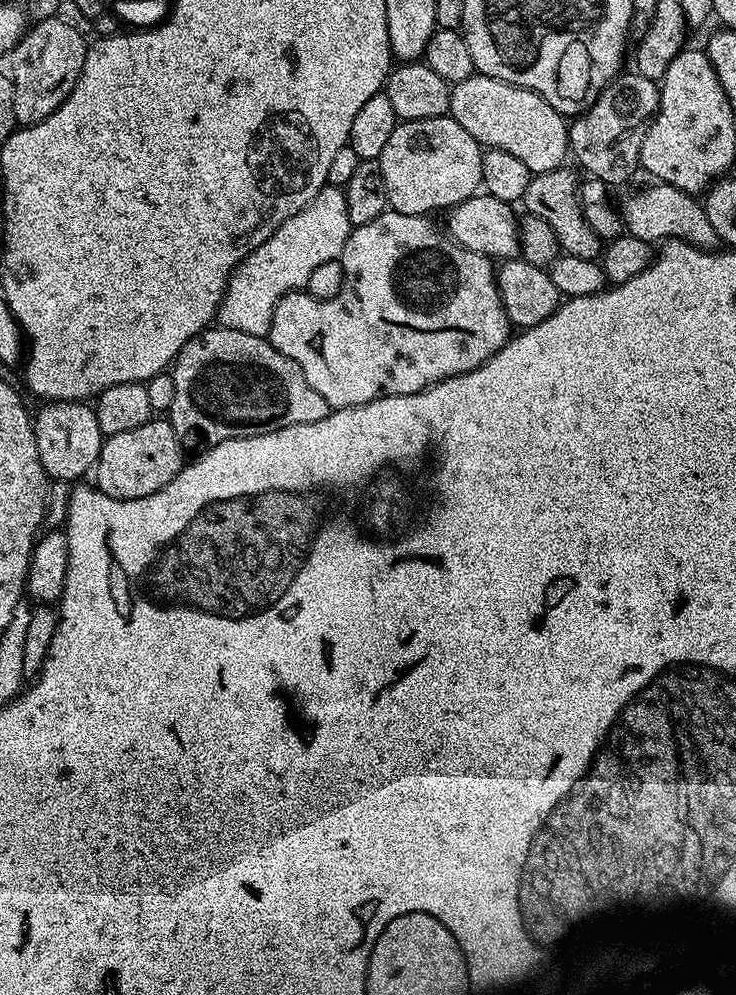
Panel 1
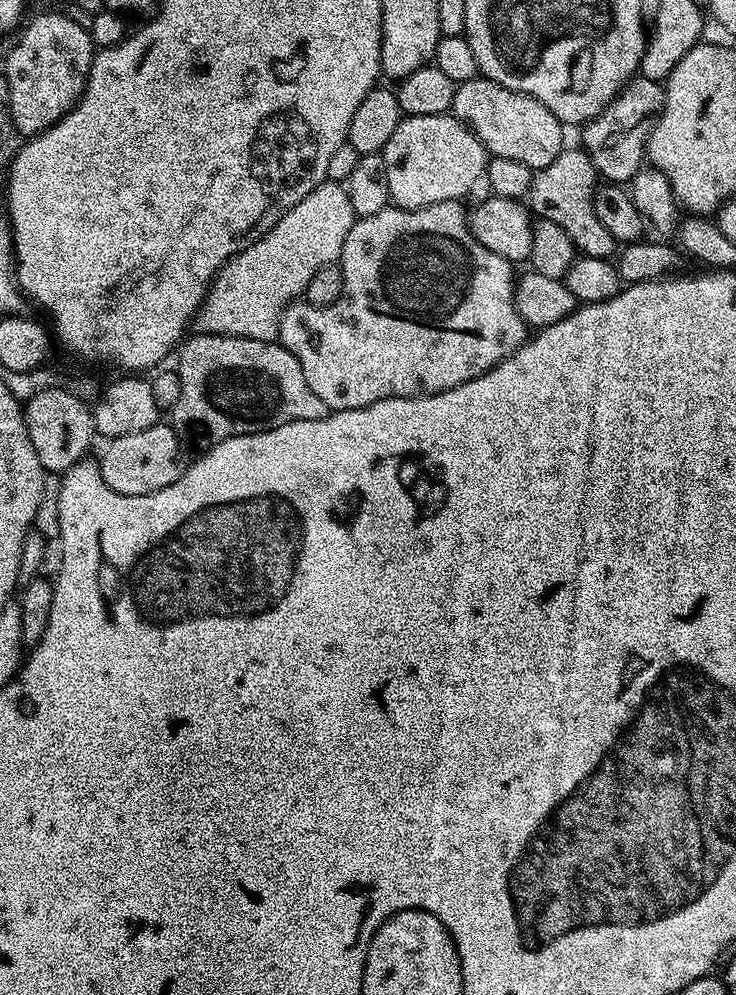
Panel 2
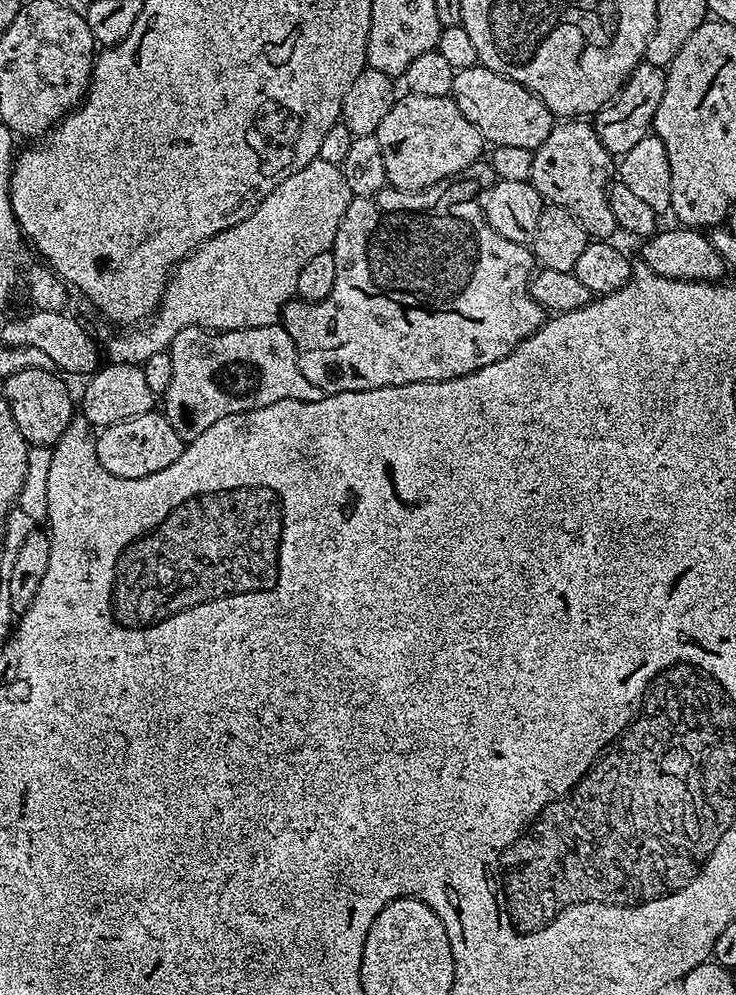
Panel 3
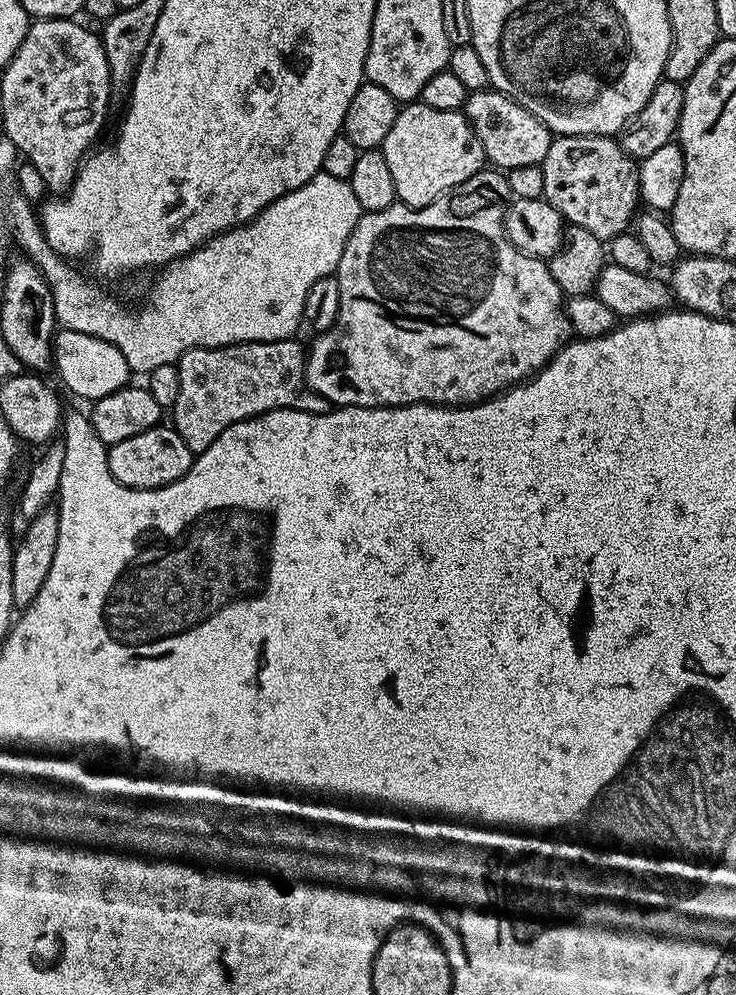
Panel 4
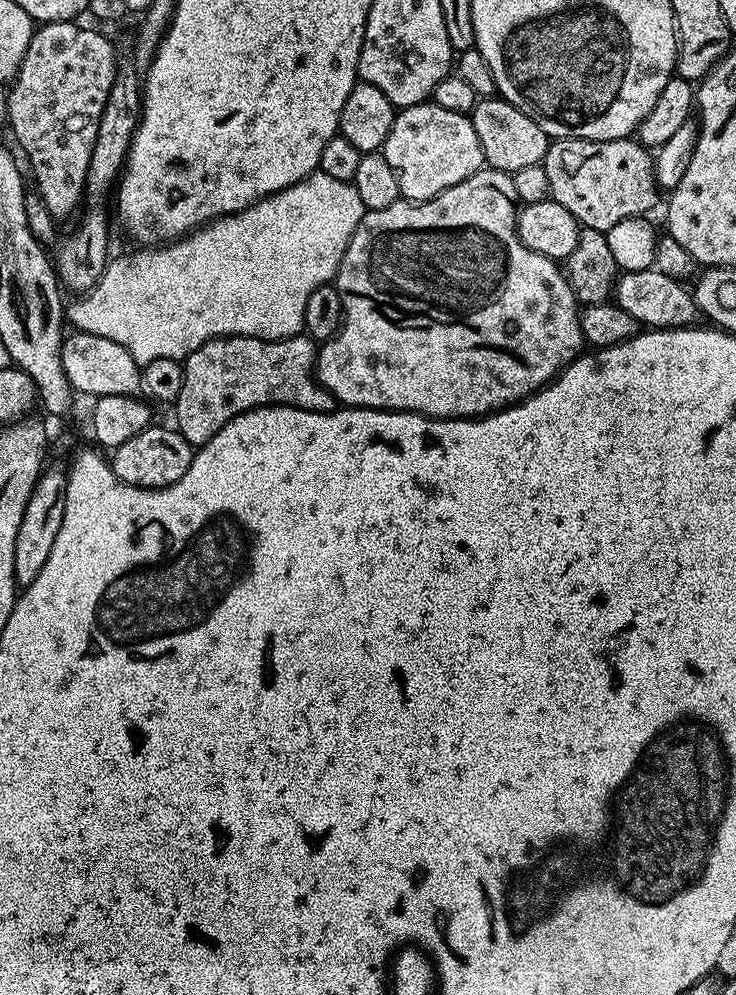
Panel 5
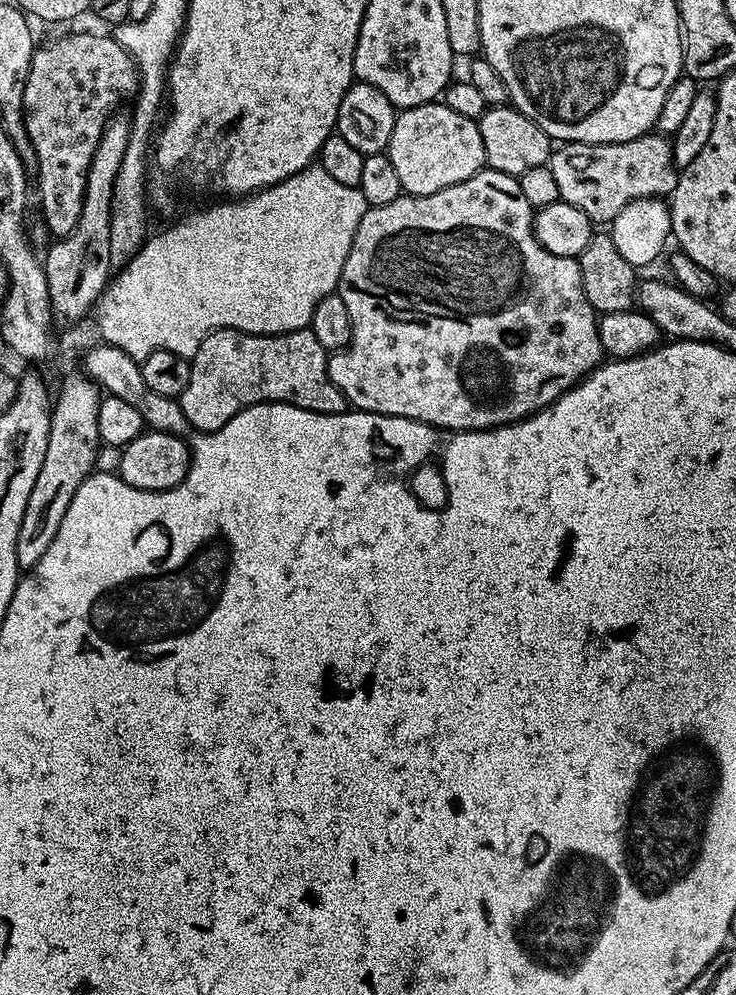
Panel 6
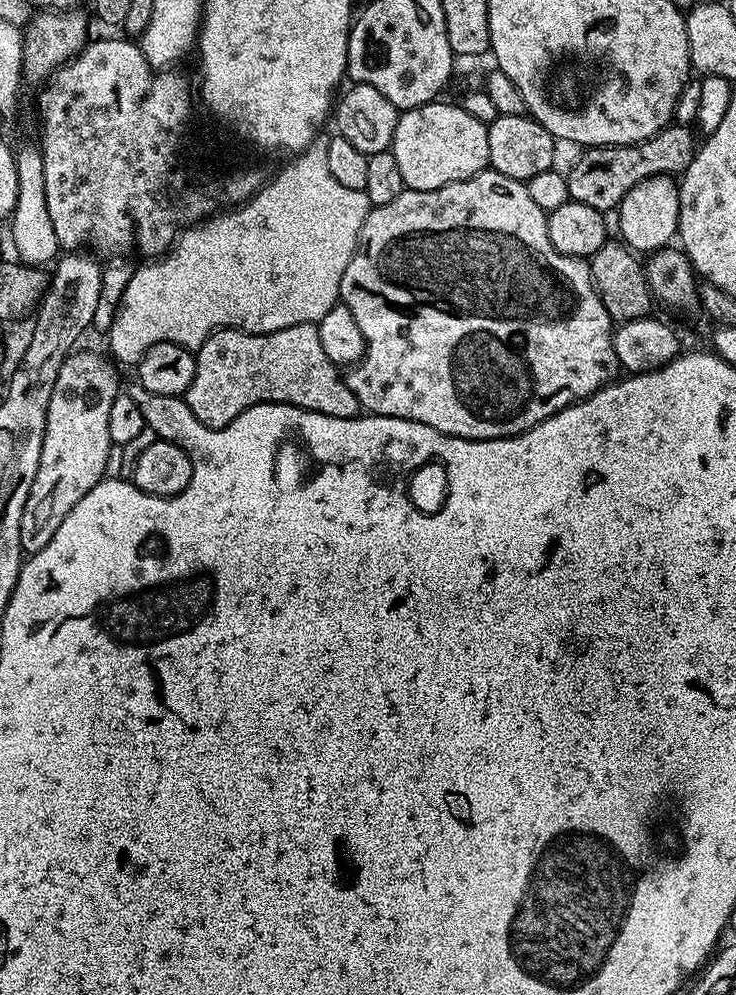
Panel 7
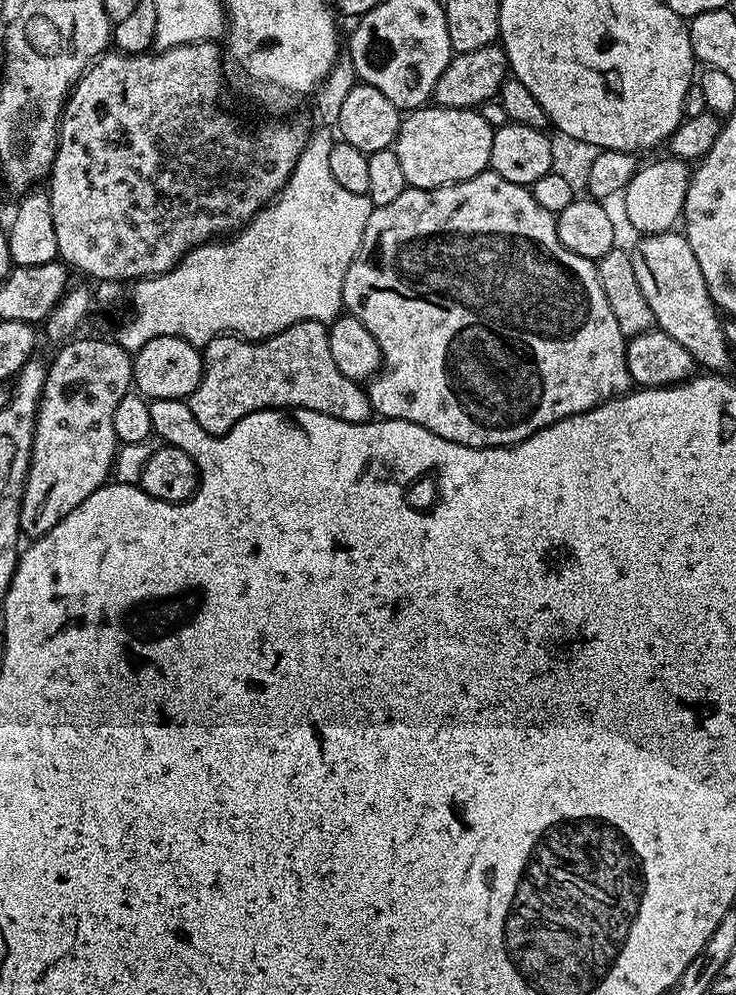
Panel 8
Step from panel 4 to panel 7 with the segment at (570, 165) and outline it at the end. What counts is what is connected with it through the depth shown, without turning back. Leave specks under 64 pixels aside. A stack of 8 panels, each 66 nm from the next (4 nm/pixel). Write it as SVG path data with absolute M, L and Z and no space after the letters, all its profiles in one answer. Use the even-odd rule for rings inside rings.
M673 123L641 144L592 146L581 151L576 165L566 173L569 197L607 213L608 208L615 209L623 196L644 179L683 174L698 147L698 140L692 137L692 132L691 127Z

